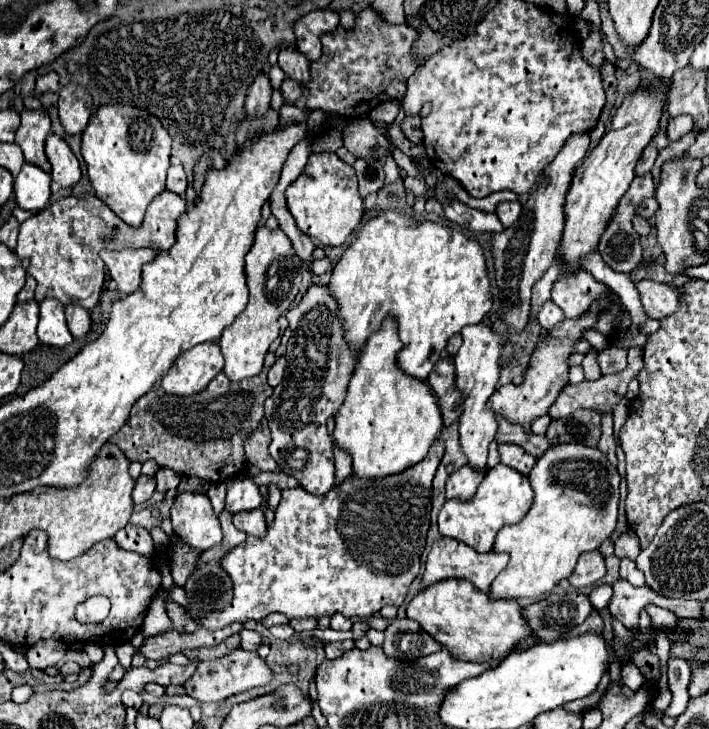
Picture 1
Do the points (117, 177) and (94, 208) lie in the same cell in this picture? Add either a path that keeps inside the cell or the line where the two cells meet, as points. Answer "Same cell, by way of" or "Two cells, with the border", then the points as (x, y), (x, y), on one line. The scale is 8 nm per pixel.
Two cells, with the border (94, 193), (117, 216), (120, 216), (123, 222), (139, 227), (144, 220), (149, 204), (155, 199), (155, 196), (158, 196), (166, 189)

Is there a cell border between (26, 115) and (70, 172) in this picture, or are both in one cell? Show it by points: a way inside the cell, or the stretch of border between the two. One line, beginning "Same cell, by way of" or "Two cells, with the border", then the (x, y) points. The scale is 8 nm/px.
Two cells, with the border (50, 173), (52, 166), (45, 154), (45, 142), (51, 132)

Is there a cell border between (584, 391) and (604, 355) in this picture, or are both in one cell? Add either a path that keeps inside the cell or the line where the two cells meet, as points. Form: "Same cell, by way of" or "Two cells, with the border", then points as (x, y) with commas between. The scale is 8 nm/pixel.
Two cells, with the border (602, 375), (609, 375), (623, 371), (627, 365), (628, 349)

